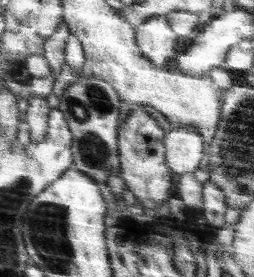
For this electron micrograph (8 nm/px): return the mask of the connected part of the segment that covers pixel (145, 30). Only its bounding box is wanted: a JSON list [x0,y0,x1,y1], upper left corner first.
[137,16,181,68]

